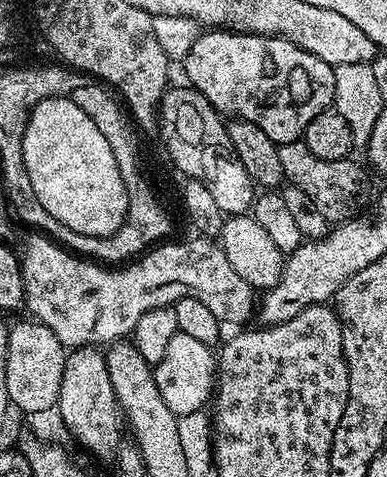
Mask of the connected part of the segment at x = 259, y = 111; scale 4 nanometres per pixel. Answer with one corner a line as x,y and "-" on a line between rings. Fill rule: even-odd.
206,30
192,42
184,66
189,87
204,94
219,114
260,126
277,145
299,139
315,116
335,103
331,64
281,36

